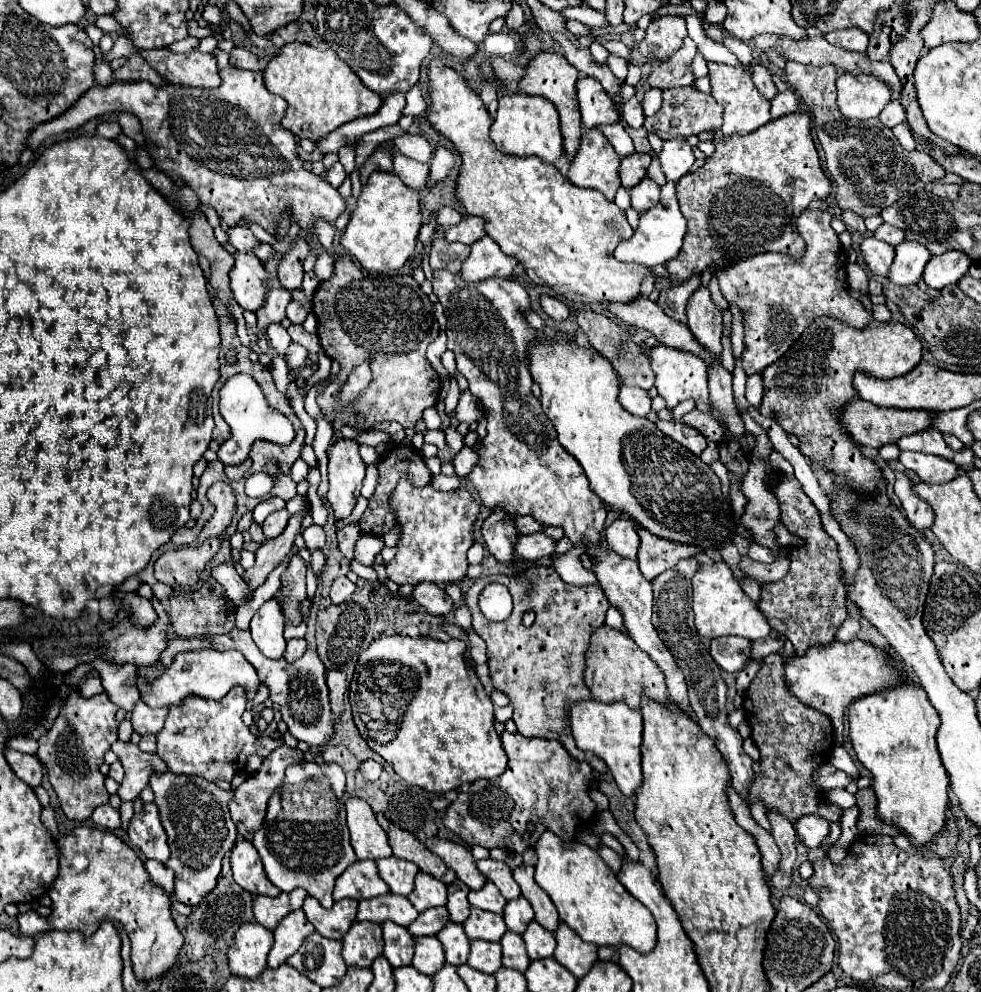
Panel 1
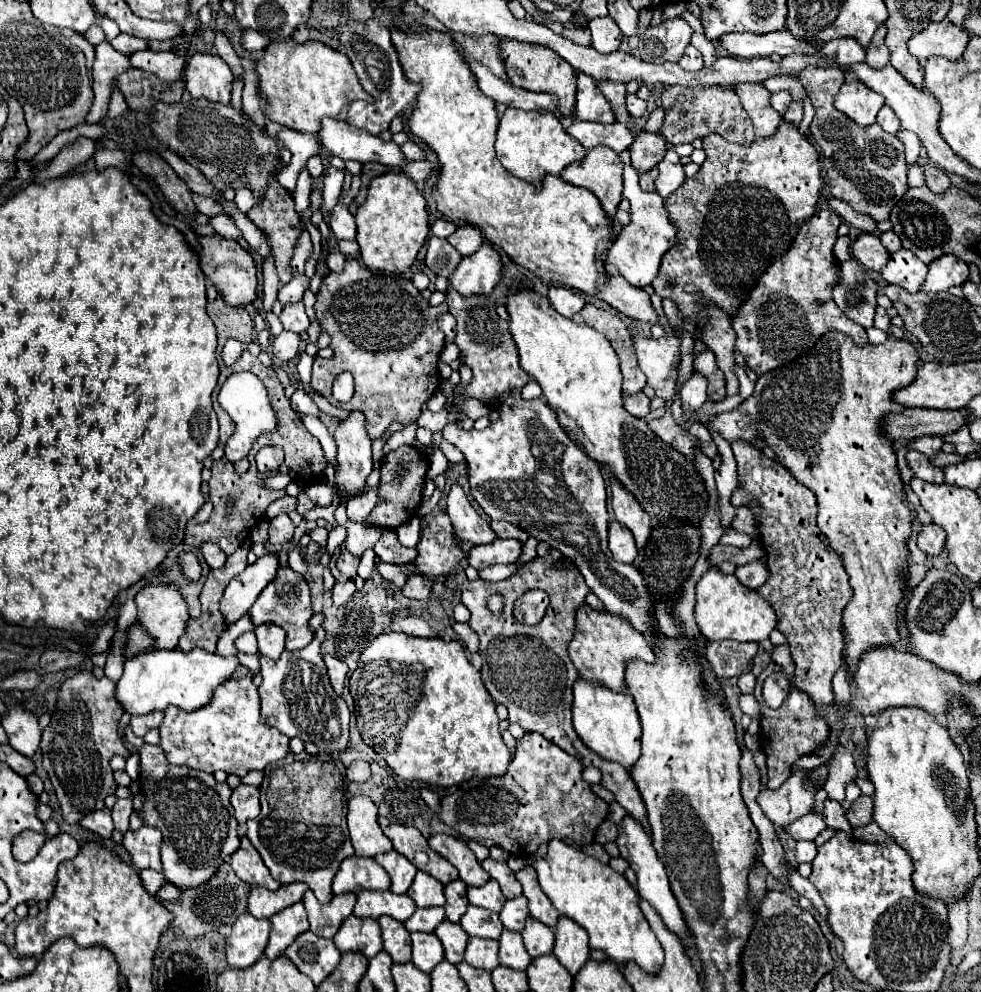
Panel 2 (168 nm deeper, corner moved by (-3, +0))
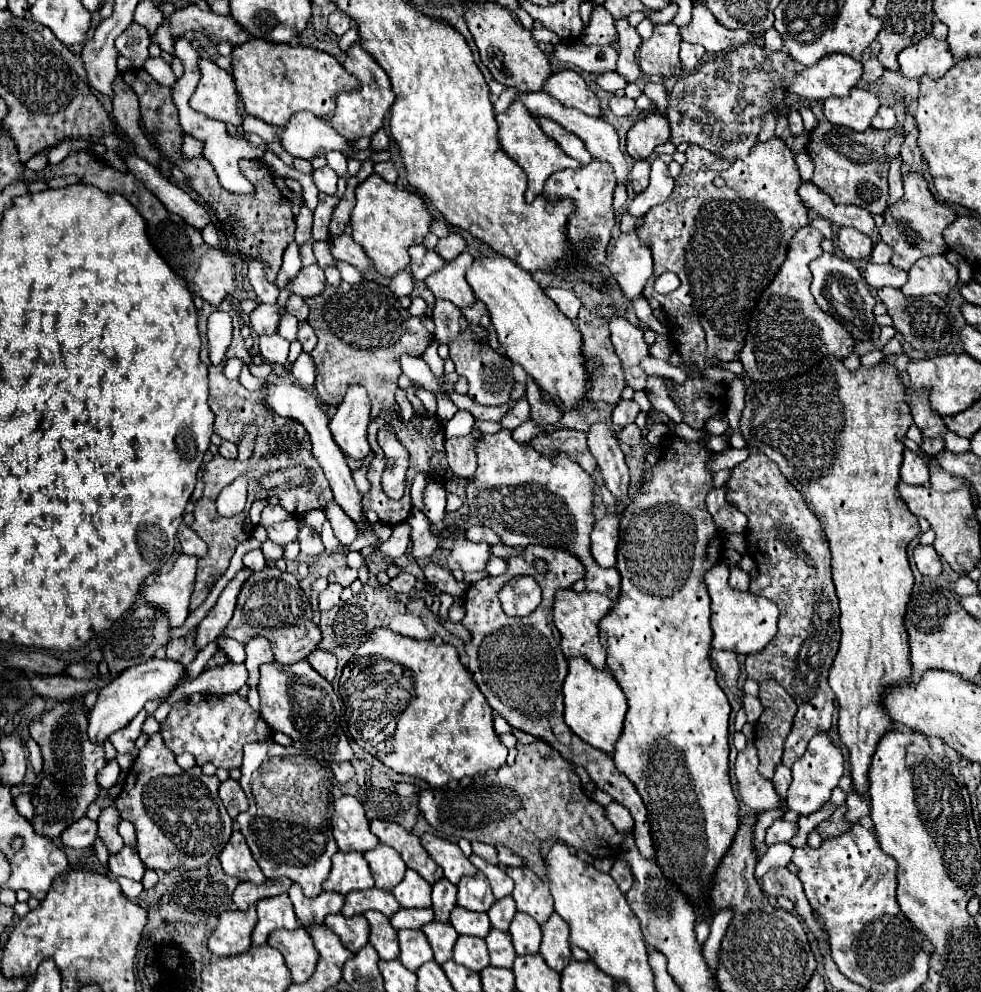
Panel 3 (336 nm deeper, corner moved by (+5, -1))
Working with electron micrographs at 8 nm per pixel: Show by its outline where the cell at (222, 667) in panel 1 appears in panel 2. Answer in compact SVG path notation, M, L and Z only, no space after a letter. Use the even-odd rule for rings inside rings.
M180 648L144 652L126 660L124 676L116 684L116 698L132 716L148 714L154 710L166 710L168 706L178 706L182 710L192 712L212 702L216 686L228 682L238 668L240 660L236 656L208 654L200 648L190 652L182 652Z

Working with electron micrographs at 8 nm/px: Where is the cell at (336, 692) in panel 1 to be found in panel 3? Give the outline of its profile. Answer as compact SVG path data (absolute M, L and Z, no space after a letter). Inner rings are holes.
M316 649L316 651L312 651L312 653L306 657L306 661L308 661L324 679L328 679L328 681L334 679L334 675L336 675L336 657L334 657L332 653L322 651L322 649Z

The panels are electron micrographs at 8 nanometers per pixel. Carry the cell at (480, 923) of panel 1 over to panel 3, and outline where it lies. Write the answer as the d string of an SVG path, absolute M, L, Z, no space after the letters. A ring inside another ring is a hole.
M458 905L450 911L450 925L458 931L458 935L486 937L490 931L490 919L486 913L470 913Z

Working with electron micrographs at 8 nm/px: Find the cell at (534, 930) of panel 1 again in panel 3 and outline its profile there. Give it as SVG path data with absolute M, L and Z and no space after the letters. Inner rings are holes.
M516 913L508 933L512 935L512 943L514 943L514 951L516 955L528 955L528 953L538 953L540 947L540 925L524 913Z

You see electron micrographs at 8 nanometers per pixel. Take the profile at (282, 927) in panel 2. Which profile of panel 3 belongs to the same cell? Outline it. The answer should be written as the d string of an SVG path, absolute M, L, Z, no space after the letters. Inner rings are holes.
M276 895L272 899L262 899L260 903L256 903L256 913L258 913L258 923L252 931L252 943L254 945L262 945L268 941L268 935L274 929L296 929L300 927L294 909L292 909L292 901L290 897L284 895Z

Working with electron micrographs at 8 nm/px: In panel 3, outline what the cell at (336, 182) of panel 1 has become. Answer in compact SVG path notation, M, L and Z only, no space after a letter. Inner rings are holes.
M330 167L316 169L316 171L312 173L312 179L314 179L314 185L318 187L318 191L322 191L322 193L326 193L326 195L334 195L334 193L336 193L338 175L336 175Z

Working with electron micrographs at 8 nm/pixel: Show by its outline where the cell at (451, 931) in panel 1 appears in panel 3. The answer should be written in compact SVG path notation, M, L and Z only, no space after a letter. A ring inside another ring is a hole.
M432 921L432 923L426 923L422 927L422 931L428 937L428 943L430 943L432 951L434 951L434 961L436 963L444 963L444 961L452 959L452 947L454 947L454 943L458 939L458 933L450 923Z

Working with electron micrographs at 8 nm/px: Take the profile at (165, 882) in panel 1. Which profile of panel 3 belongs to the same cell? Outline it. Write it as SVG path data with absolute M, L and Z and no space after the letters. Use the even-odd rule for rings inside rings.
M118 877L116 881L118 881L118 885L120 885L124 897L128 897L130 901L136 901L138 895L142 893L142 889L144 889L142 883L136 883L136 881L130 881L130 879L124 879L124 877Z

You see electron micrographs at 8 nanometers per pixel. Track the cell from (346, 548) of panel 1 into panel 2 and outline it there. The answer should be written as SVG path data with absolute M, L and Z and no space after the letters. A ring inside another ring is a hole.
M344 544L340 546L340 558L338 558L338 562L336 562L336 566L338 566L338 570L342 572L342 576L346 576L346 578L354 578L356 576L356 568L358 568L358 558L356 556L352 556L346 548L344 548Z

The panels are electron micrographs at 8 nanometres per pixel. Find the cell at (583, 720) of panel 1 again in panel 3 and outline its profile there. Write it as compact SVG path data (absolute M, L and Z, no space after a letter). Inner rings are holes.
M568 659L568 675L562 685L564 693L564 719L566 725L592 747L614 755L614 743L622 733L626 715L626 695L608 669L600 671L588 663L588 659Z

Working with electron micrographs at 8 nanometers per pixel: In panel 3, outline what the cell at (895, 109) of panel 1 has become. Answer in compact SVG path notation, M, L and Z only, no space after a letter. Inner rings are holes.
M882 105L876 113L876 117L872 119L872 127L874 129L892 129L896 125L896 115L892 111L892 107Z

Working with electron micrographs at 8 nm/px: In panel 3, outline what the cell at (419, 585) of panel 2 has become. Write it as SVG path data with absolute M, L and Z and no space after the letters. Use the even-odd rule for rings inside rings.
M400 573L398 577L394 577L394 579L390 579L390 587L394 589L394 591L400 591L400 593L408 593L412 587L414 587L414 577L412 575L408 575L408 573Z

